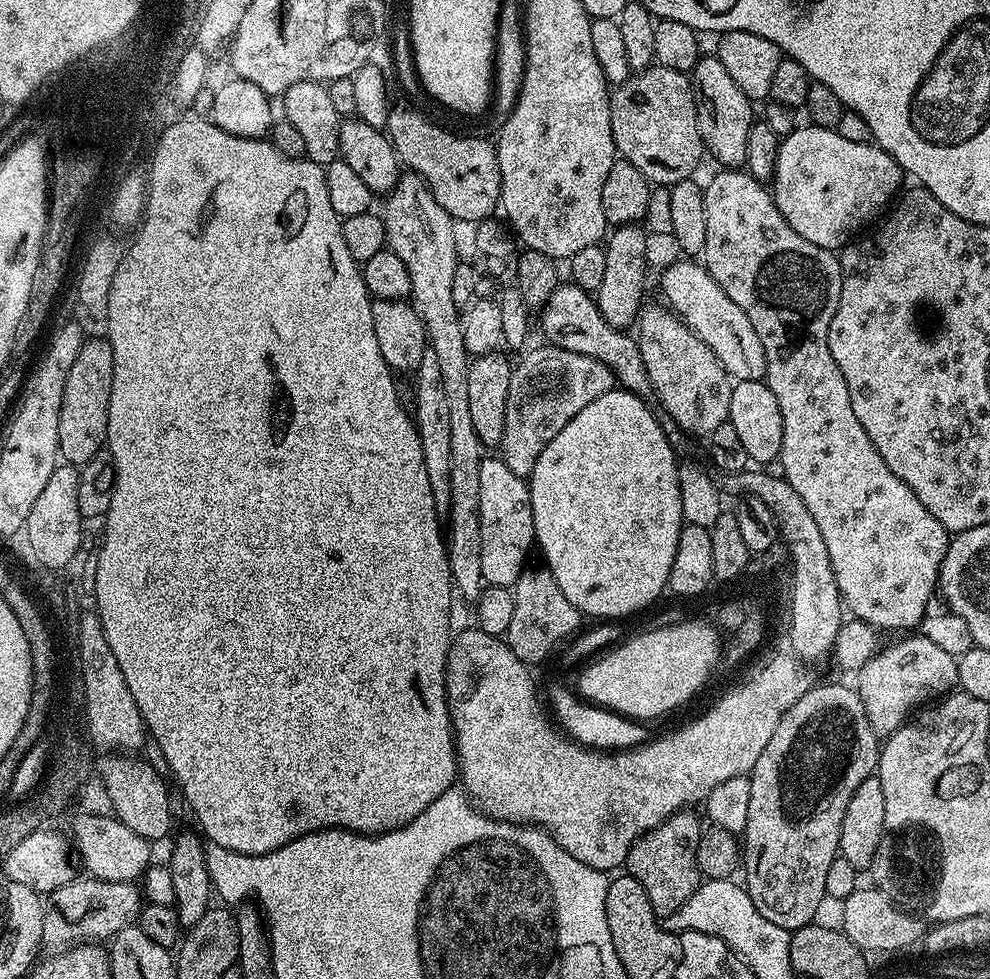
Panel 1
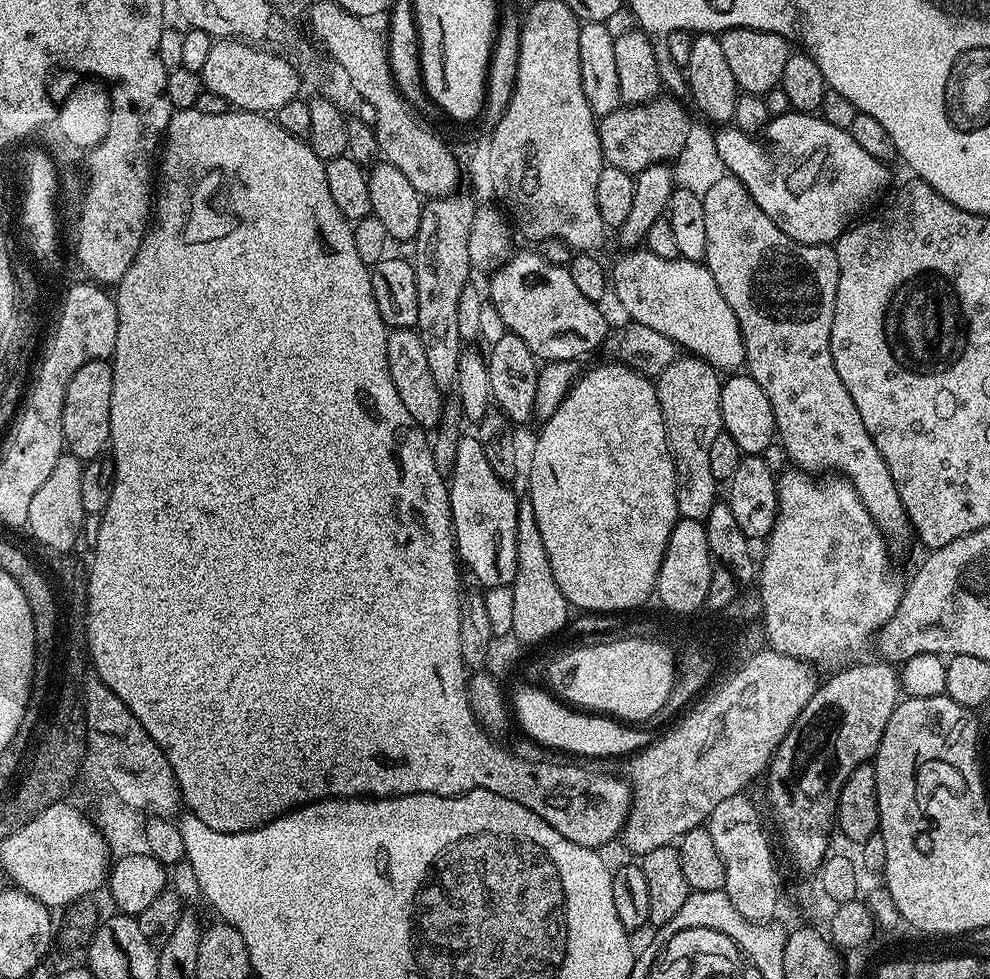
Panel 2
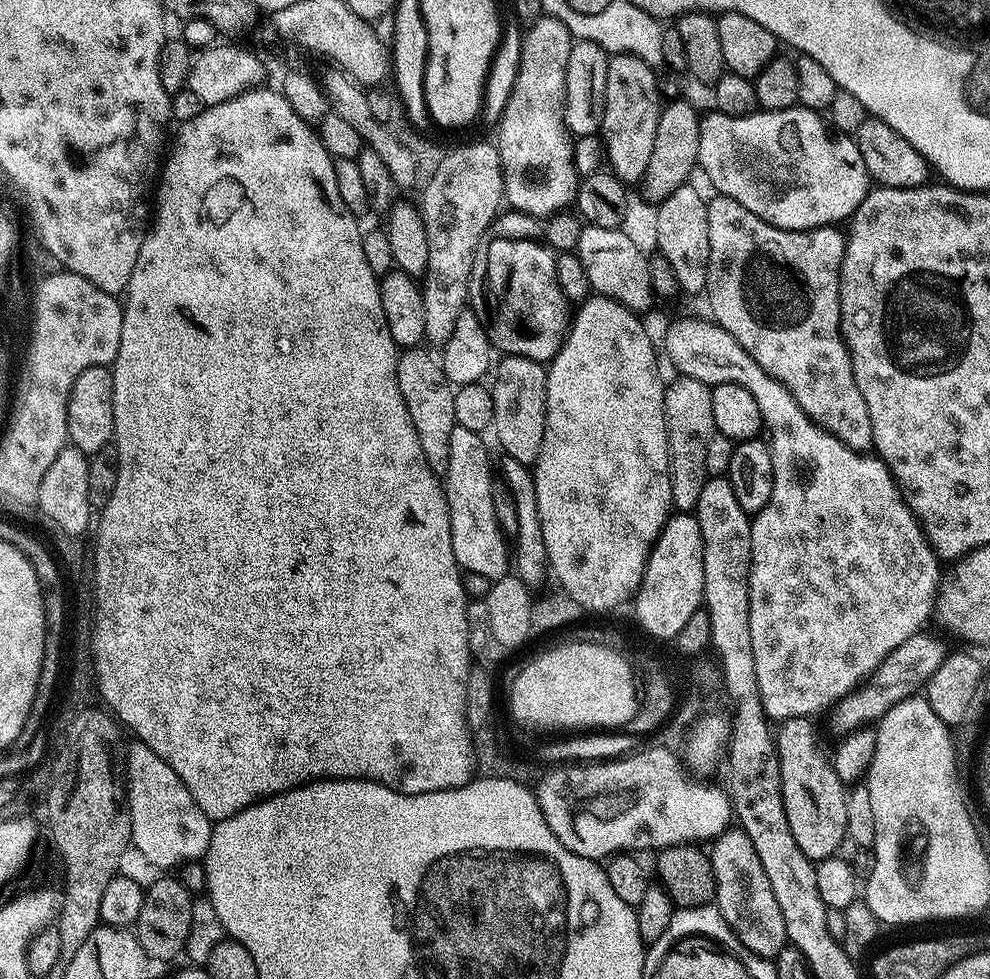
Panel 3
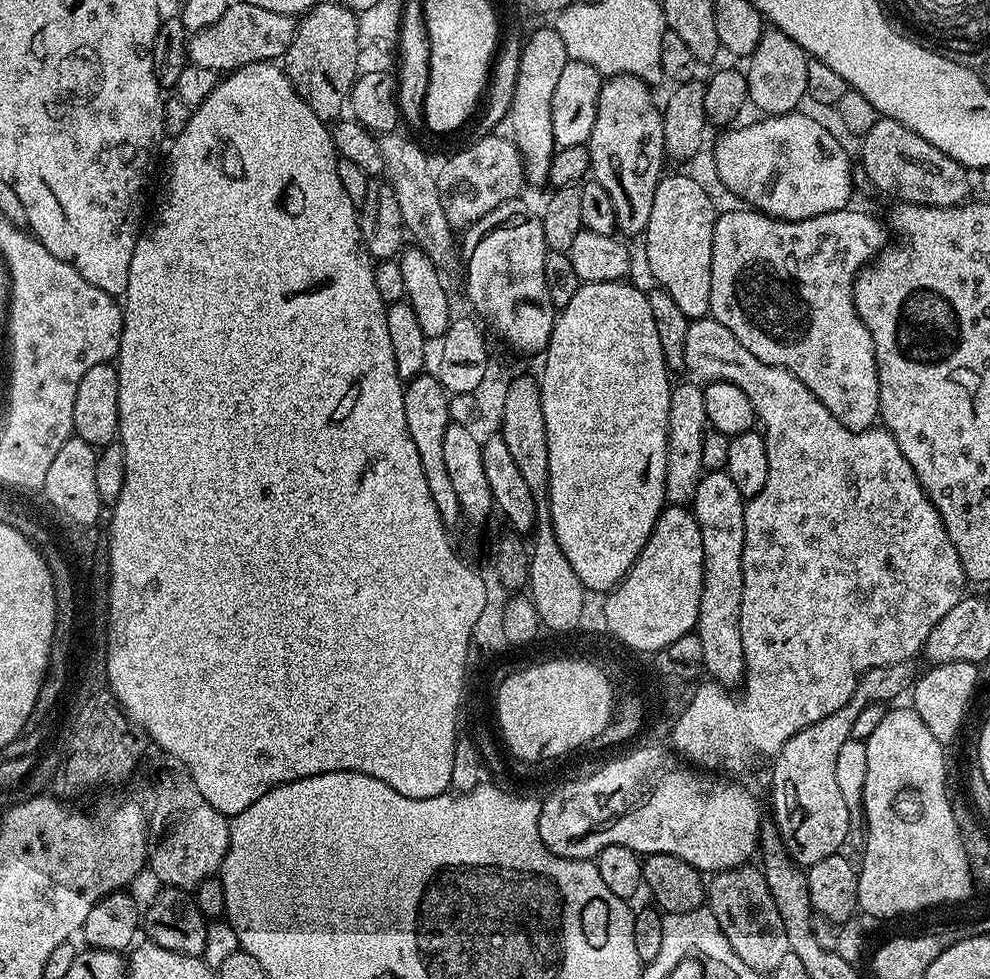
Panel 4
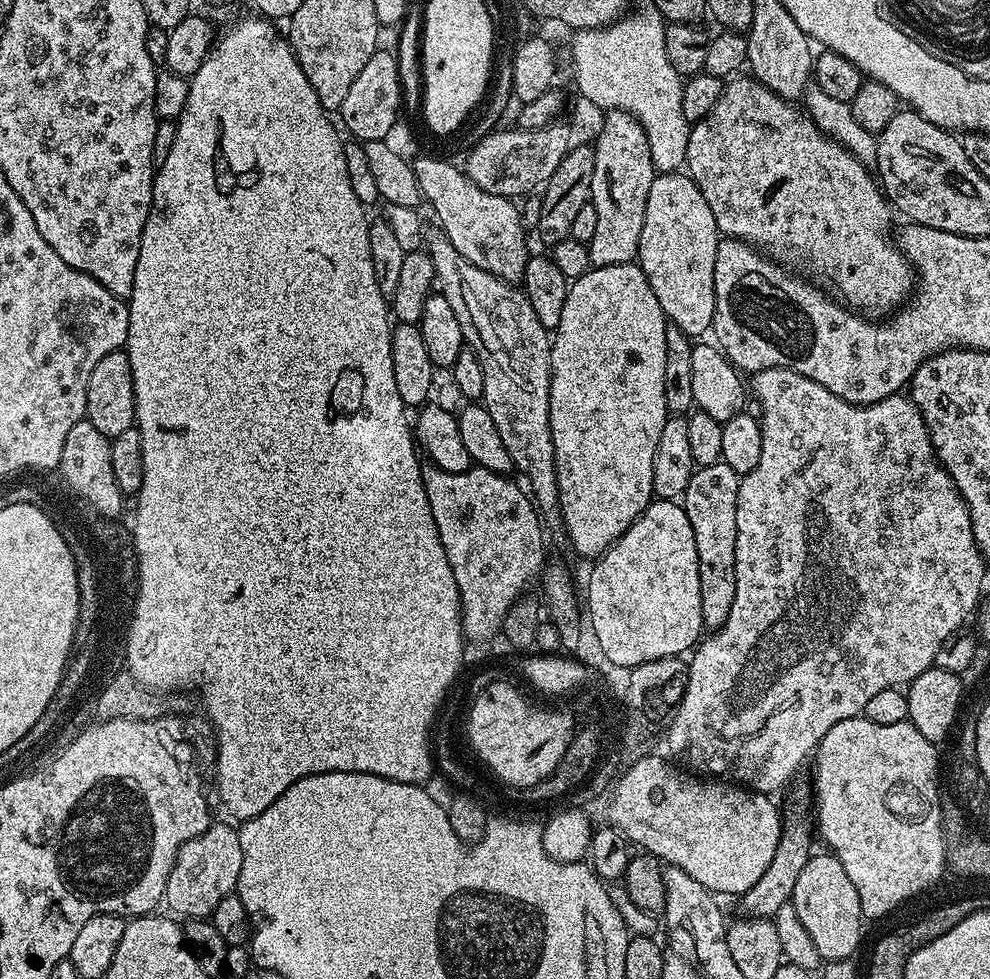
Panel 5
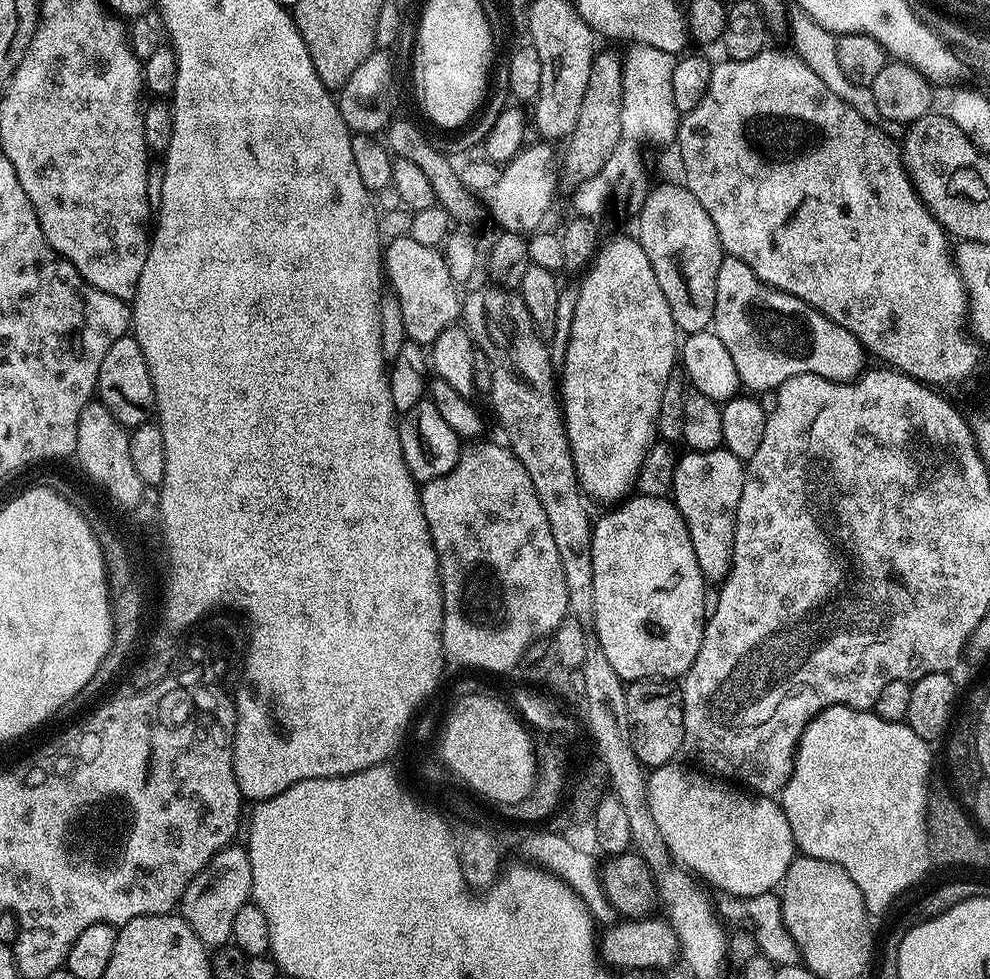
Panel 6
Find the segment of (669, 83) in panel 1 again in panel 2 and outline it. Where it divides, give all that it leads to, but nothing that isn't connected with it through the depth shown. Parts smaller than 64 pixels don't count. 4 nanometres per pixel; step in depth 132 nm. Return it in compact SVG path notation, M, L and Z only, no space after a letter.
M659 96L649 104L627 105L616 108L599 121L599 144L605 163L612 168L633 174L652 165L669 163L684 148L690 119L681 101L672 96Z

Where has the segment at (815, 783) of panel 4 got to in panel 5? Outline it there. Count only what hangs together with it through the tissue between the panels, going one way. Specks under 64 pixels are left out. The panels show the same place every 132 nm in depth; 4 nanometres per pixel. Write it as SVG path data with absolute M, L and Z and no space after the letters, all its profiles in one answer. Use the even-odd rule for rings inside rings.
M800 784L792 792L792 805L788 812L783 813L780 826L780 837L778 838L778 850L774 850L774 859L770 861L770 866L766 866L766 874L758 878L750 890L739 897L738 904L744 907L743 915L748 918L775 918L778 910L782 910L785 901L791 897L794 890L794 882L798 882L798 874L802 874L802 866L814 854L812 848L812 836L814 840L814 820L810 815L810 788ZM760 896L765 896L768 900L760 900Z

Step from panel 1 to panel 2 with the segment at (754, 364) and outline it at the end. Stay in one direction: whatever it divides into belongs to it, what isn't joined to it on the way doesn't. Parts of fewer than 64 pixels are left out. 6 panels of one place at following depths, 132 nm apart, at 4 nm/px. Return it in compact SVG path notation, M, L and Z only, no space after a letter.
M628 250L610 264L610 288L629 321L666 334L685 353L705 360L724 374L745 367L738 318L730 310L707 264L698 260L667 260L647 250Z

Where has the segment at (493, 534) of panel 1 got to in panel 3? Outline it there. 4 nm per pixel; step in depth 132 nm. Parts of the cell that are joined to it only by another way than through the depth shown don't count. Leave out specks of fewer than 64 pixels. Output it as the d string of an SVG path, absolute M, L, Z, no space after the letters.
M456 427L450 434L450 458L448 469L442 474L442 483L448 500L454 558L465 573L473 572L485 582L493 582L509 575L510 544L495 518L491 498L494 464L488 459L490 453L482 444L480 433Z

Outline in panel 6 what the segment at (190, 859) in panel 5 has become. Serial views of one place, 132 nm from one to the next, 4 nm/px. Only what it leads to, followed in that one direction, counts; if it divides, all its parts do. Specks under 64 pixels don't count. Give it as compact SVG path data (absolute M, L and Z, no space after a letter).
M229 846L221 850L186 886L180 895L179 915L198 934L205 946L219 946L232 939L234 918L252 895L252 871L247 847Z

